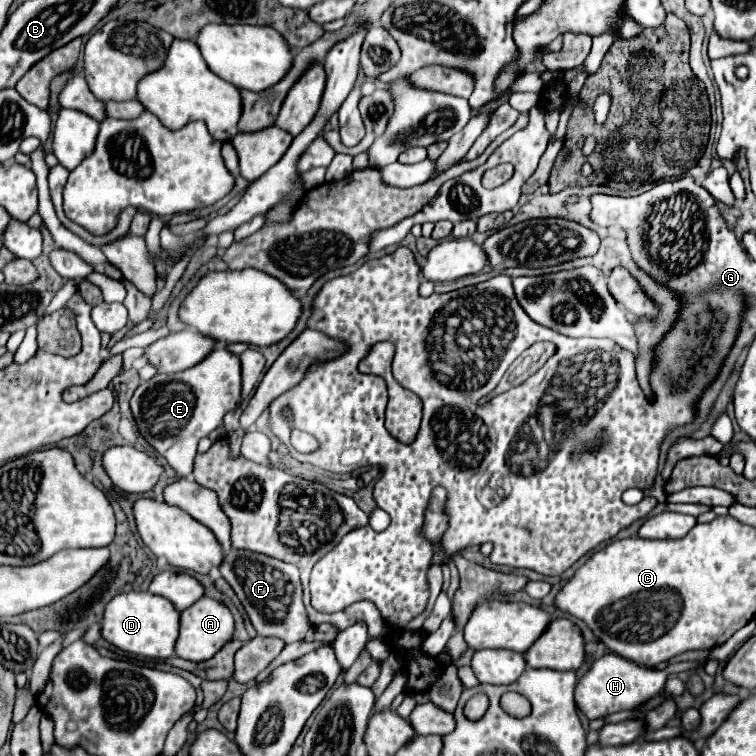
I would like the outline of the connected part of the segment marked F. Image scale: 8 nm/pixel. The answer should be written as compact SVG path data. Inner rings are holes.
M230 549L220 567L222 577L230 583L240 603L244 605L254 629L262 637L276 637L284 643L300 641L312 627L302 603L302 585L298 569L292 563L264 557L252 551Z

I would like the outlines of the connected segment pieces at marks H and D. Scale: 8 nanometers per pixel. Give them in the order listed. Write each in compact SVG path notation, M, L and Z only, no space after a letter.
M608 653L600 659L596 659L590 667L590 671L576 683L576 691L574 691L574 701L576 707L592 721L592 719L600 719L618 711L630 711L636 705L648 701L650 697L654 697L656 693L662 691L664 683L668 679L666 671L652 671L648 667L636 665L620 655Z
M132 591L132 593L120 593L108 607L104 609L104 619L102 619L102 629L100 635L114 647L134 653L134 655L144 655L152 659L166 659L174 655L174 643L178 635L178 619L180 613L168 603L168 599L152 595L148 591Z

